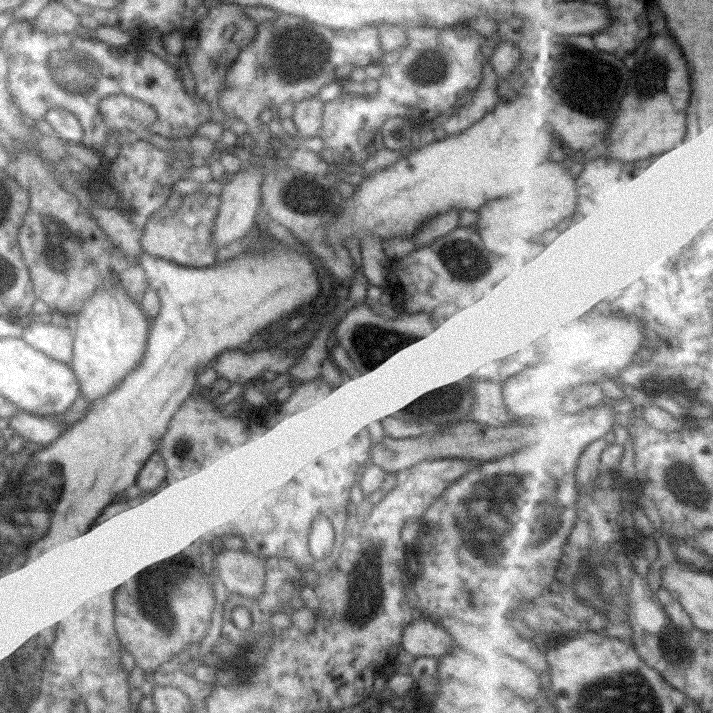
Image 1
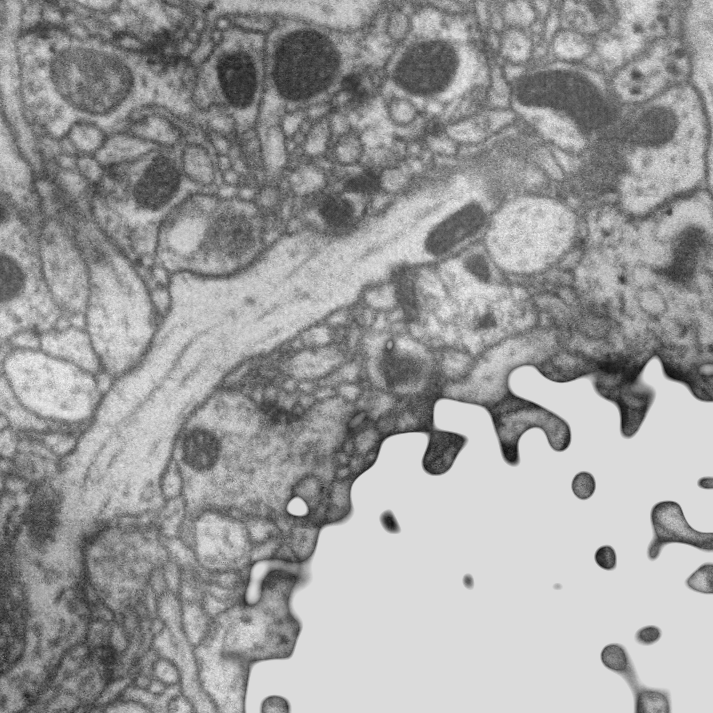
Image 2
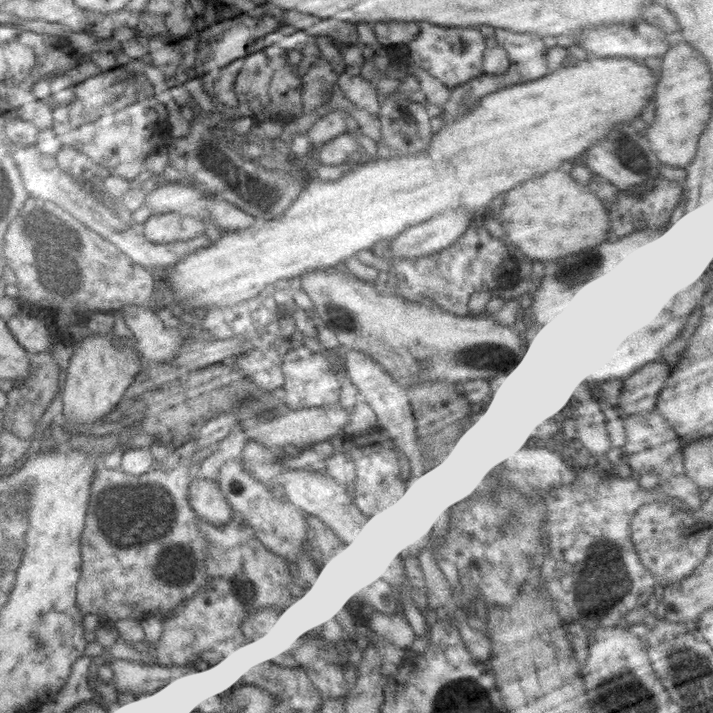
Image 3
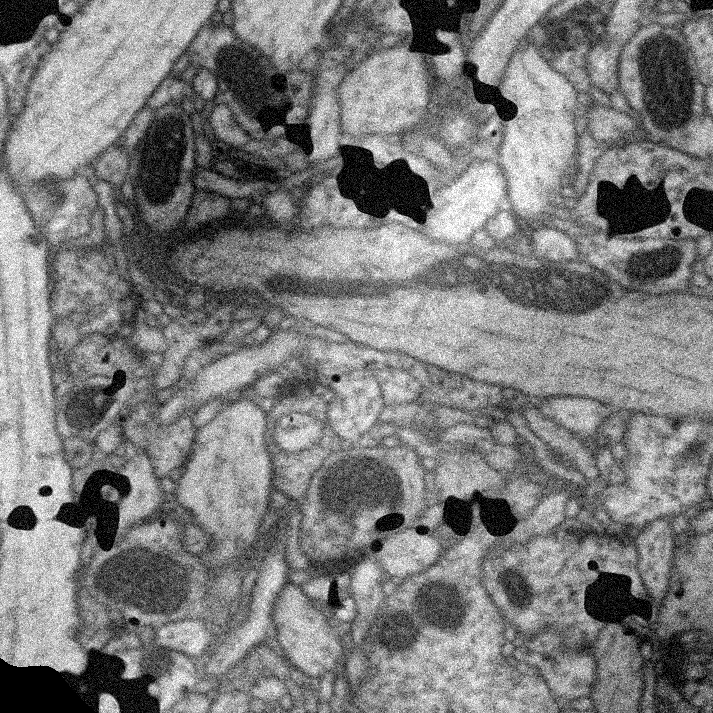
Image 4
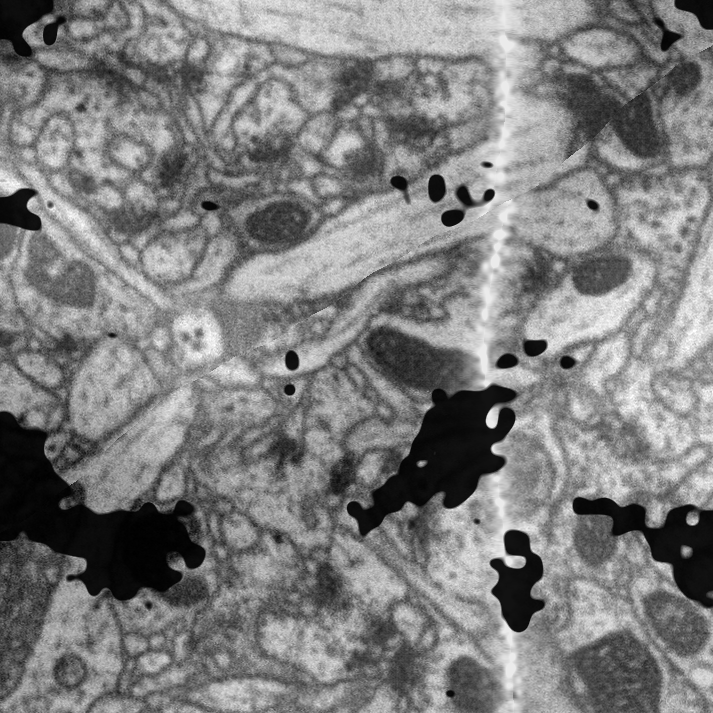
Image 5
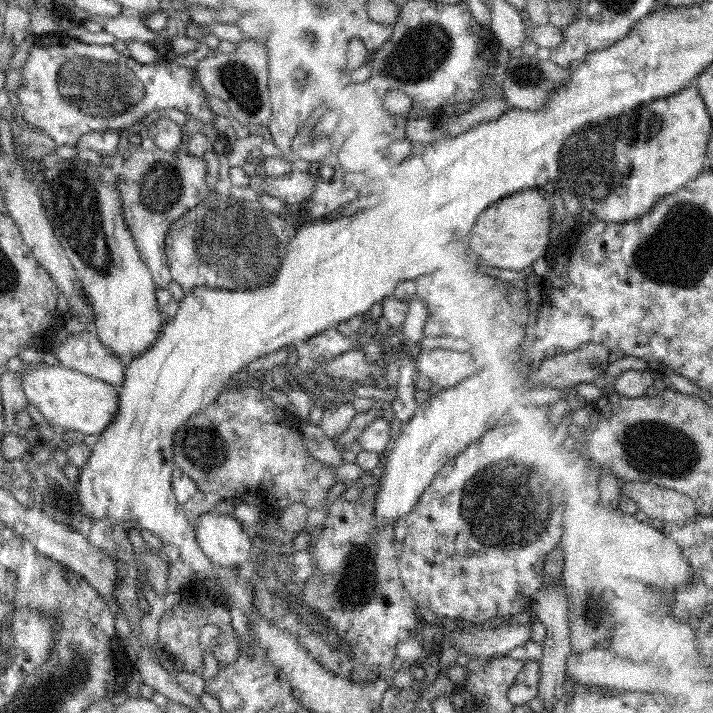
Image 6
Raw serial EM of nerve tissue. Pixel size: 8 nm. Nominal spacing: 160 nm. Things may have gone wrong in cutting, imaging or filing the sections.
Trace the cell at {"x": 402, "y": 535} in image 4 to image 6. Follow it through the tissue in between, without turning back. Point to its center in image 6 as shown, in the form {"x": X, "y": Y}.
{"x": 223, "y": 541}

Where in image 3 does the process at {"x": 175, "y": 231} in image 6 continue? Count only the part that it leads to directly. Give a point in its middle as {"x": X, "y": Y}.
{"x": 162, "y": 228}

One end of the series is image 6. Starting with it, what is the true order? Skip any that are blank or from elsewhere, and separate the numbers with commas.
6, 2, 1, 5, 3, 4

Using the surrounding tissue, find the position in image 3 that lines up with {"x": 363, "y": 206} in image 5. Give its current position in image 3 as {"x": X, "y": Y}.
{"x": 361, "y": 171}

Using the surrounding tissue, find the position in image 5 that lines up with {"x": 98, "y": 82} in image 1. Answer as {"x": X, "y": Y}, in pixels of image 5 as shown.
{"x": 99, "y": 110}

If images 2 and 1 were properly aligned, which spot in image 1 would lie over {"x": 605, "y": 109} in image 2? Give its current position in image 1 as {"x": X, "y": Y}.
{"x": 591, "y": 78}

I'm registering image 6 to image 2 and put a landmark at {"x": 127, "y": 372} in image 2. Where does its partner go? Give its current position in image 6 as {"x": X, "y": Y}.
{"x": 132, "y": 380}

